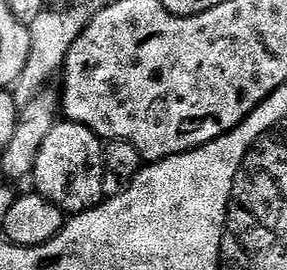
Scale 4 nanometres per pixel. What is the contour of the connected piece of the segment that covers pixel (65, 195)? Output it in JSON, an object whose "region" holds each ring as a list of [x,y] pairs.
{"region":[[[56,121],[35,157],[34,189],[68,215],[89,210],[103,194],[103,147],[99,135],[76,122]]]}

